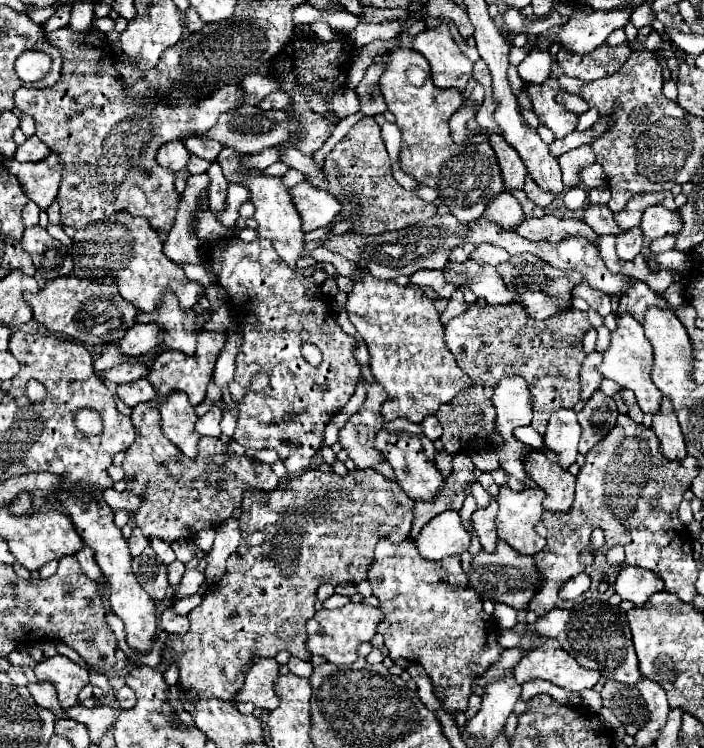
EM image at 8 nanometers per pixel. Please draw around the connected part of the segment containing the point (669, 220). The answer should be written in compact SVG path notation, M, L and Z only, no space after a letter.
M654 205L654 207L648 207L648 209L644 211L642 227L640 227L640 229L642 229L644 235L641 253L647 257L650 253L649 244L654 239L672 235L672 233L678 233L678 231L682 229L682 223L680 223L680 217L678 217L674 211L668 211L668 209L662 207L662 205Z

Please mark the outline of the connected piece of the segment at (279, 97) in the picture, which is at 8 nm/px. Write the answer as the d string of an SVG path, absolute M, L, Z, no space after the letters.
M282 89L272 91L270 95L266 95L266 97L258 103L258 107L264 109L264 111L270 111L270 109L282 109L282 111L286 111L286 109L288 109L286 93L282 93Z

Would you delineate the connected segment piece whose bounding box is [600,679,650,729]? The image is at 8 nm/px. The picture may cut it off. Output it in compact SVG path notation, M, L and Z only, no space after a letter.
M610 679L604 689L602 689L602 703L608 709L614 709L616 717L622 723L634 725L636 729L642 729L642 725L648 723L650 719L650 711L646 707L646 701L642 701L642 695L638 693L638 689L634 689L634 685L624 685L618 683L614 679Z

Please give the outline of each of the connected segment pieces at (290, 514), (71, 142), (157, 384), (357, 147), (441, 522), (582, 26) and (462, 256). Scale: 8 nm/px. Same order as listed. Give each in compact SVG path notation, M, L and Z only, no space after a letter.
M308 469L298 477L292 477L286 481L284 489L274 489L274 491L258 491L248 487L244 491L244 499L242 499L242 515L238 519L240 523L240 533L242 533L242 541L238 545L238 549L228 557L226 563L226 575L208 587L208 593L202 599L202 605L198 605L194 611L190 611L188 619L190 619L190 629L184 635L168 635L166 637L166 647L174 653L176 665L180 669L180 681L178 685L190 693L190 695L208 695L208 697L218 697L224 701L232 701L234 693L242 687L242 681L246 677L246 669L250 669L250 665L258 659L258 657L274 657L280 651L290 651L294 657L310 661L310 651L306 649L306 621L316 613L314 611L314 603L316 603L316 591L322 583L330 583L338 585L338 583L358 583L362 579L366 579L366 571L370 567L370 561L374 559L374 547L380 539L388 539L392 543L402 543L404 539L408 539L410 529L412 529L412 521L414 521L414 499L410 499L396 481L386 479L384 475L376 473L374 469L354 469L348 471L344 477L336 475L336 473L324 473L320 469Z
M60 27L56 31L46 33L46 41L54 45L62 53L62 77L56 85L46 89L18 89L16 91L16 107L30 115L36 123L36 135L42 143L50 147L52 153L62 157L62 181L58 191L58 205L62 215L62 225L70 225L74 229L82 229L92 221L102 221L118 211L128 211L132 215L146 217L156 231L168 231L174 223L174 213L178 209L178 193L174 189L174 173L158 167L154 161L156 151L170 139L182 139L192 133L204 133L214 127L220 113L226 109L240 107L240 91L234 85L226 85L216 91L212 97L196 101L194 105L176 105L166 107L160 105L158 97L140 99L140 103L132 103L130 97L124 97L124 85L114 69L114 61L108 59L108 49L100 39L100 31L96 27L76 33L68 27Z
M201 329L197 338L196 354L186 355L186 353L180 353L180 367L178 367L178 351L164 351L164 353L160 353L160 357L154 361L154 365L152 365L150 373L148 373L148 381L154 385L158 401L166 399L174 391L184 391L190 397L192 405L198 405L198 403L204 401L206 387L208 387L208 381L212 377L216 357L218 357L218 353L220 353L220 349L224 347L226 341L226 334L219 332L222 331L212 334L205 329Z
M374 117L360 119L344 139L326 155L326 169L322 173L328 181L328 193L342 203L342 195L350 201L352 209L360 207L360 213L352 221L348 233L358 235L380 235L384 231L400 231L404 227L416 225L418 221L430 219L436 215L436 205L420 199L416 193L406 191L396 183L390 171L390 159L386 145L380 135L380 127Z
M444 511L420 529L414 543L422 557L442 559L468 551L470 535L464 531L456 511Z
M632 5L612 11L594 11L590 15L576 11L570 23L562 25L562 31L558 35L536 41L536 47L548 49L558 39L562 47L574 53L590 53L598 45L602 45L612 31L622 29L630 21L632 11L634 11Z
M464 243L464 245L460 245L454 253L450 253L450 259L452 261L468 261L470 259L470 253L476 249L476 245L472 245L472 243Z

